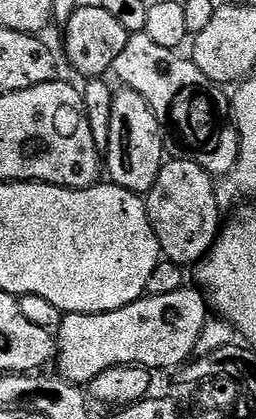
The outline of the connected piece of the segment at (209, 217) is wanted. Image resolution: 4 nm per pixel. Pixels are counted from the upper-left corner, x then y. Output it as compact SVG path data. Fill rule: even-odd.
M179 158L183 160L168 159L163 169L157 174L157 182L153 182L151 191L146 193L145 203L147 213L151 219L153 230L157 234L160 253L172 260L170 263L198 265L199 261L206 257L221 231L221 209L218 204L216 181L207 173L203 167L190 158Z

